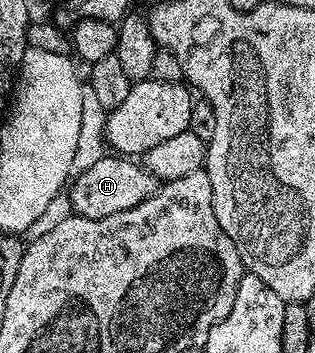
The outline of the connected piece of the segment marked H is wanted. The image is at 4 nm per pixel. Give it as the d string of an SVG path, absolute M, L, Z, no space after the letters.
M105 154L93 166L72 179L69 195L73 211L78 217L102 219L142 203L154 194L158 185L159 180L142 163L117 154Z

